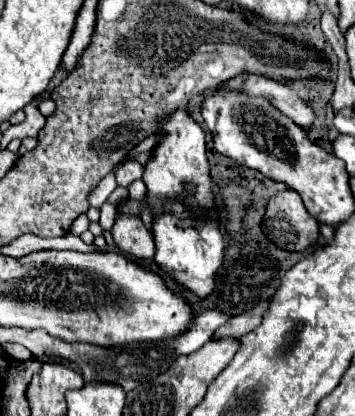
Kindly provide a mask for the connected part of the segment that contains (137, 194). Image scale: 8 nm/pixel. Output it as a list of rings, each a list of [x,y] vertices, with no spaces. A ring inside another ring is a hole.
[[[142,179],[135,180],[128,186],[129,198],[133,200],[143,200],[146,195],[146,186]]]

